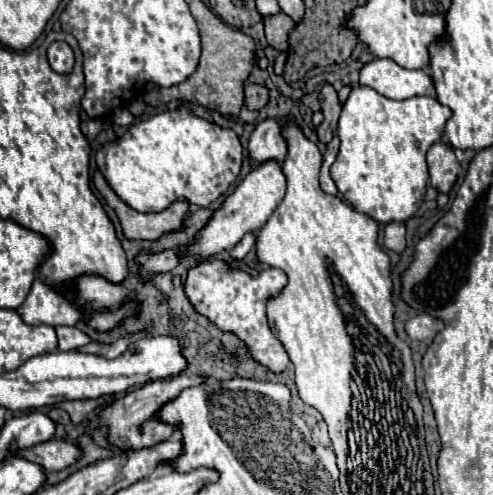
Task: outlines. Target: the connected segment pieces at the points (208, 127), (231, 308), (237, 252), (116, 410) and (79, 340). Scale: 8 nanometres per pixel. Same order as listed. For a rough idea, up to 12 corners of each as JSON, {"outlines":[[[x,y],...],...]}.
{"outlines":[[[186,110],[132,124],[96,152],[138,212],[208,206],[242,146]],[[226,260],[188,270],[184,294],[274,374],[290,366],[266,320],[286,274]],[[246,234],[234,248],[232,258],[242,260],[254,246],[256,236]],[[204,378],[144,384],[98,412],[122,452],[154,448],[174,426],[156,410]],[[56,326],[58,350],[76,350],[90,342],[72,326]]]}

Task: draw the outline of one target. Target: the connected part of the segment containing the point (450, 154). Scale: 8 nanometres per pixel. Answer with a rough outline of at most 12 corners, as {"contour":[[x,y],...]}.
{"contour":[[444,142],[430,146],[430,184],[450,192],[462,173],[454,150]]}

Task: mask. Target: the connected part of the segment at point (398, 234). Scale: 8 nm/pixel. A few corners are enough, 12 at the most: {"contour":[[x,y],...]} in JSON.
{"contour":[[402,222],[384,226],[384,246],[402,254],[406,230]]}

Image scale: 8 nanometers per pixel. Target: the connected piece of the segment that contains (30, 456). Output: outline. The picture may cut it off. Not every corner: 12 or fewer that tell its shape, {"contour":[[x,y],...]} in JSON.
{"contour":[[48,440],[18,456],[60,472],[76,464],[84,452],[76,444]]}

